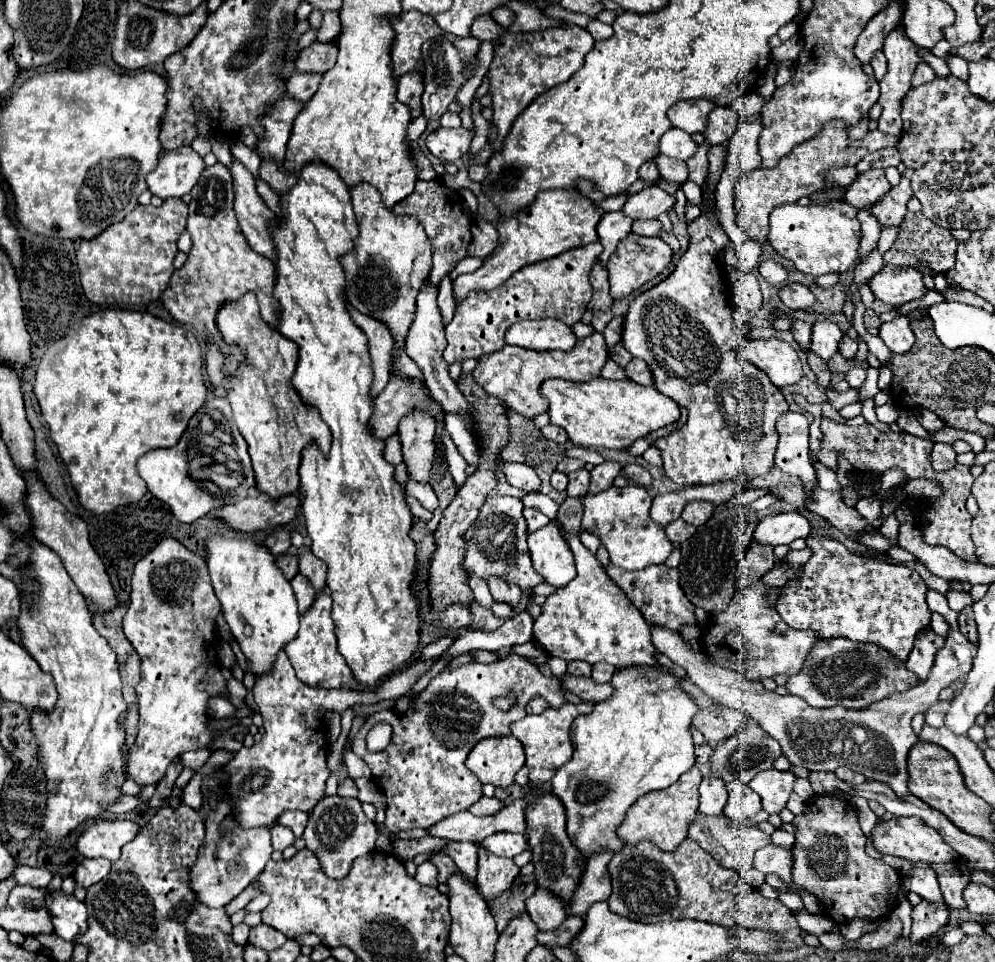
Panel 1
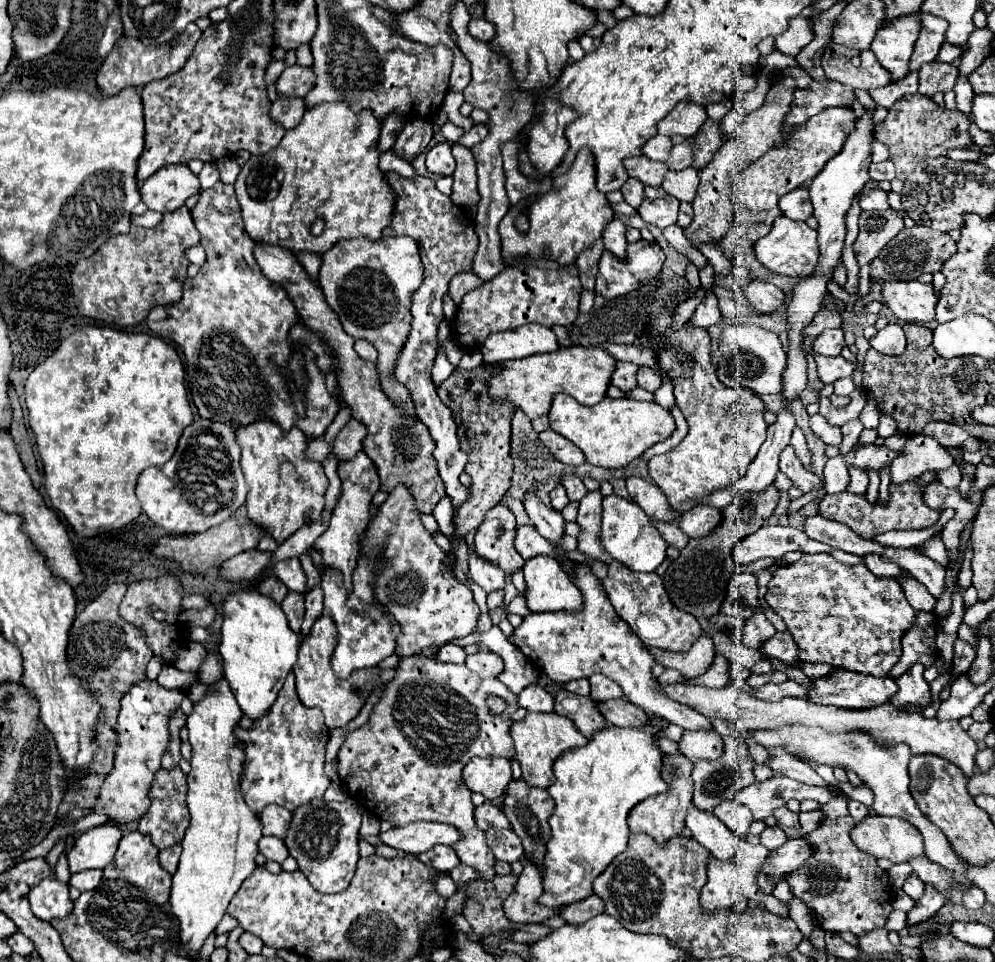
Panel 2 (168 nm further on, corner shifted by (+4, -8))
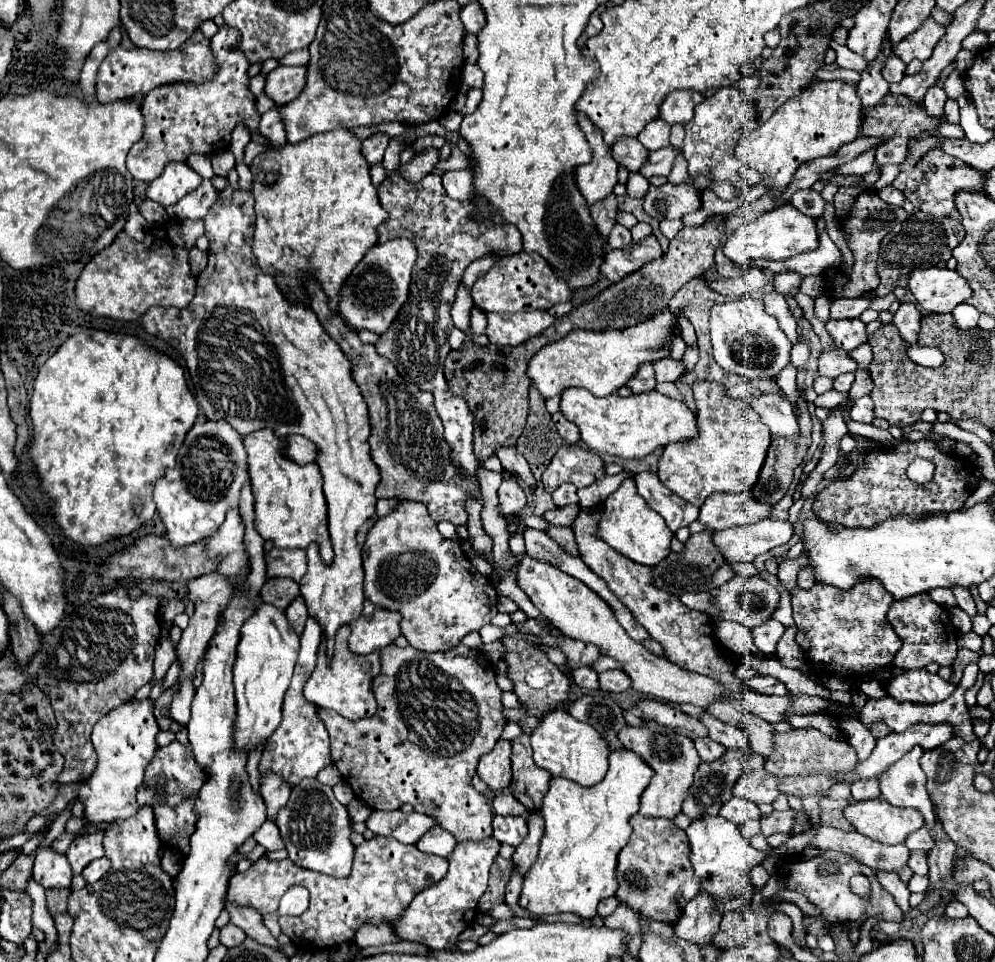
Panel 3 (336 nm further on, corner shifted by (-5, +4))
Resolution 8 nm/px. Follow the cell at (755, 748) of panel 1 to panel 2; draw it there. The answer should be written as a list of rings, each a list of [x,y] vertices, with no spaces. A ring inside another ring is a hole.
[[[723,738],[723,754],[717,760],[699,760],[693,768],[693,808],[703,810],[703,812],[711,812],[717,804],[721,804],[721,800],[729,800],[733,798],[741,788],[755,784],[755,776],[753,776],[753,758],[747,752],[747,744],[745,740],[739,738]]]

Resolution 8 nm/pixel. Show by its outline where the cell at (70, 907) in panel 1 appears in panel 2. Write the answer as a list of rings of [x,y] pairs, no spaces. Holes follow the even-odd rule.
[[[45,878],[41,880],[41,884],[31,886],[29,904],[33,914],[45,922],[51,922],[59,916],[69,916],[73,910],[69,886],[59,882],[57,878]]]

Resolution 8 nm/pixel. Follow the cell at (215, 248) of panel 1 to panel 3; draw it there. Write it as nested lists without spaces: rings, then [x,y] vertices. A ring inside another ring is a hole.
[[[230,184],[220,192],[218,200],[210,206],[206,218],[204,218],[204,224],[206,224],[206,238],[210,240],[210,250],[208,250],[208,266],[204,268],[204,272],[198,276],[198,288],[196,288],[196,296],[194,300],[186,306],[186,308],[162,308],[162,306],[154,306],[150,308],[150,312],[146,312],[142,316],[142,326],[150,332],[150,334],[156,334],[164,340],[170,340],[174,342],[176,340],[176,346],[186,362],[186,368],[192,376],[192,384],[196,388],[196,400],[200,404],[200,408],[204,410],[204,414],[210,418],[210,420],[226,420],[232,428],[236,428],[242,436],[254,432],[254,430],[260,430],[260,428],[272,428],[276,432],[276,436],[286,436],[286,432],[296,432],[296,434],[302,434],[306,438],[310,438],[314,444],[318,444],[320,452],[318,452],[318,458],[316,458],[316,464],[320,466],[320,472],[322,472],[322,478],[324,478],[324,494],[326,494],[326,502],[328,502],[328,530],[330,530],[330,536],[332,536],[332,546],[334,546],[334,558],[330,564],[326,564],[322,558],[320,558],[320,548],[318,544],[310,544],[308,546],[308,572],[306,576],[300,580],[300,594],[302,598],[306,600],[306,606],[308,606],[308,612],[310,616],[314,616],[316,620],[320,620],[322,624],[322,630],[326,634],[326,640],[328,640],[328,648],[332,652],[334,648],[334,634],[338,630],[338,626],[342,624],[350,624],[354,618],[360,616],[362,612],[362,602],[364,602],[364,570],[362,570],[362,546],[364,546],[364,540],[366,540],[366,534],[368,534],[368,528],[374,526],[376,522],[376,486],[380,482],[380,468],[374,464],[372,456],[370,456],[370,444],[368,444],[368,438],[370,438],[371,425],[370,416],[368,416],[368,404],[362,396],[362,390],[360,386],[354,382],[352,378],[352,364],[348,362],[346,354],[340,350],[340,346],[334,342],[334,338],[330,338],[330,334],[322,328],[318,316],[314,314],[314,310],[306,304],[302,304],[302,300],[290,300],[282,288],[278,286],[276,282],[276,276],[274,274],[264,274],[260,270],[260,266],[256,264],[256,256],[252,254],[252,236],[254,236],[254,196],[250,190],[244,190],[244,188],[232,188]]]

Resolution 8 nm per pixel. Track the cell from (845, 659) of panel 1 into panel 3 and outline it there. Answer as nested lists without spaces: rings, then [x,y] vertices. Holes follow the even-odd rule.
[[[754,676],[748,684],[748,688],[754,688],[758,692],[766,692],[766,694],[776,694],[776,696],[784,696],[788,692],[786,684],[780,682],[774,676]]]

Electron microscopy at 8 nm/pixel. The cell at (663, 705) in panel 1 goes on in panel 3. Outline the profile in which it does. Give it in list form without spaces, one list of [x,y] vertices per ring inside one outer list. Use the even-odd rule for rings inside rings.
[[[628,748],[610,750],[608,760],[610,768],[604,780],[594,786],[580,786],[568,778],[552,778],[550,782],[540,810],[546,828],[540,854],[524,876],[520,894],[520,906],[534,916],[574,912],[582,918],[594,918],[598,902],[616,892],[616,856],[630,840],[630,816],[638,814],[640,796],[654,770]]]

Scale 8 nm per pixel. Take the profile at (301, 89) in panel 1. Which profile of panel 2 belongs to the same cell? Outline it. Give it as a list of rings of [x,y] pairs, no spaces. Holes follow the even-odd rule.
[[[277,98],[277,102],[271,104],[269,116],[273,116],[273,120],[277,120],[277,124],[281,124],[285,130],[291,130],[301,122],[303,112],[303,98]]]

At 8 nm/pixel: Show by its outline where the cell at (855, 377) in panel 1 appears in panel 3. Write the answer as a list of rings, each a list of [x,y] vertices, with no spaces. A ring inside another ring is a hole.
[[[844,372],[844,374],[840,374],[834,380],[834,388],[840,390],[840,392],[848,392],[850,386],[852,386],[852,382],[854,382],[854,372]]]

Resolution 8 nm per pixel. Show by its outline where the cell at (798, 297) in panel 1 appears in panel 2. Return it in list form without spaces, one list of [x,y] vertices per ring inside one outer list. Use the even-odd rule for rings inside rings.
[[[751,280],[741,288],[741,296],[757,310],[757,312],[773,312],[783,304],[783,292],[769,282]]]

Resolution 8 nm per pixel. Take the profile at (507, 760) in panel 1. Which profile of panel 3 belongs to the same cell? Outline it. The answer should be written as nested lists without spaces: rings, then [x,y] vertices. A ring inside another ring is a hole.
[[[502,738],[492,748],[492,752],[488,752],[480,758],[478,776],[482,782],[488,784],[488,788],[504,790],[506,786],[510,786],[510,780],[512,780],[510,754],[512,754],[512,742]]]

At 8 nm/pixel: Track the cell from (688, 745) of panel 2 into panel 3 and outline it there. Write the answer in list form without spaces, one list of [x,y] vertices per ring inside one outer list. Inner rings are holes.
[[[710,736],[696,738],[696,740],[694,740],[694,744],[696,744],[696,750],[698,750],[698,754],[700,754],[702,762],[716,760],[716,758],[720,758],[720,756],[726,752],[726,748],[722,748],[722,744],[718,744],[718,742],[710,740]]]

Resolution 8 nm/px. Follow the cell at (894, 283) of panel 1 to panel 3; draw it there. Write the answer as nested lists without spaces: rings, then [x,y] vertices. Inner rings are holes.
[[[948,268],[916,270],[908,278],[908,290],[916,298],[918,306],[932,314],[952,312],[958,304],[970,298],[968,282]]]

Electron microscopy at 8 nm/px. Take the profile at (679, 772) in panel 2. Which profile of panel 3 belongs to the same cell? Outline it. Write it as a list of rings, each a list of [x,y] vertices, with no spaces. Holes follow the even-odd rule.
[[[646,722],[642,728],[624,728],[618,734],[620,742],[638,752],[644,754],[644,760],[654,768],[654,778],[652,784],[642,792],[640,800],[640,814],[642,816],[652,816],[652,818],[670,818],[674,820],[682,812],[682,802],[688,796],[688,790],[694,780],[694,772],[700,766],[700,756],[694,750],[694,742],[662,724]]]

